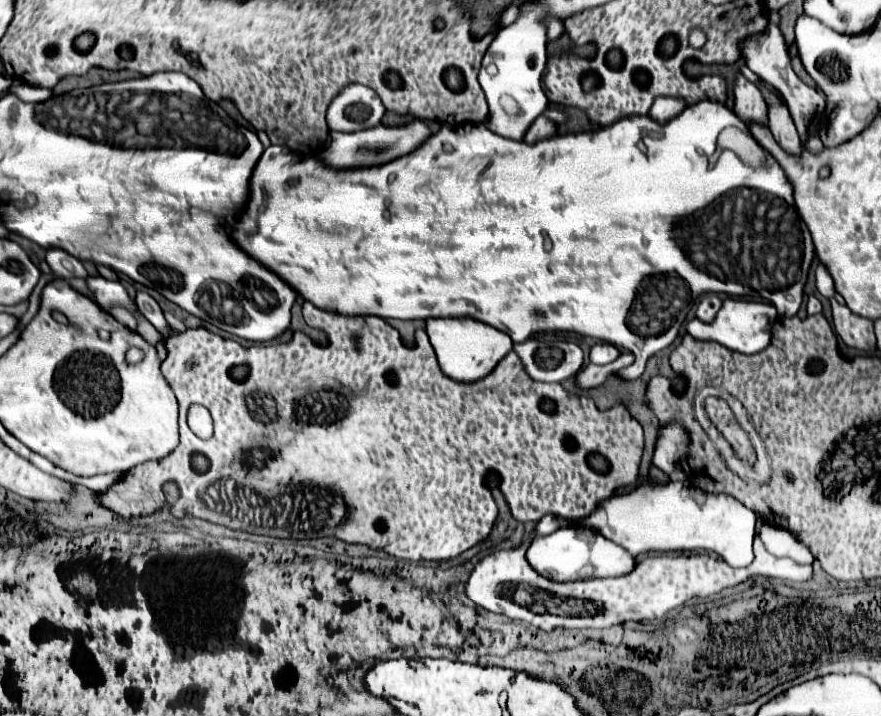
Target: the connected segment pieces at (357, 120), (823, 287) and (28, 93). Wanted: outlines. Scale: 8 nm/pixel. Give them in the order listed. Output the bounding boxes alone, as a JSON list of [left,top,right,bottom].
[[327,85,385,131],[815,261,835,297],[11,85,51,101]]

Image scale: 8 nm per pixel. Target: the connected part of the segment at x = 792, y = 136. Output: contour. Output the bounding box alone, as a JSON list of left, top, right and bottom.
[761,89,803,155]

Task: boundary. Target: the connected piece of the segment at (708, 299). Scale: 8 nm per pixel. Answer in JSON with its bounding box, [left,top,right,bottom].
[697,293,721,321]

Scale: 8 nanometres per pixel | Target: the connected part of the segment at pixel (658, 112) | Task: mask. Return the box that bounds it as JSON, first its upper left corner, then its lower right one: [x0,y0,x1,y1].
[647,97,685,123]

